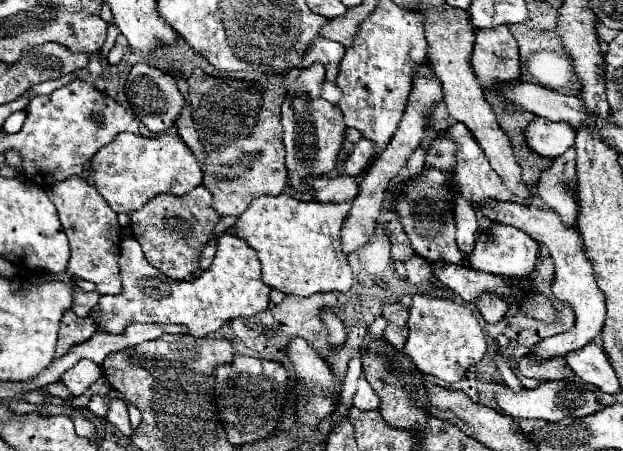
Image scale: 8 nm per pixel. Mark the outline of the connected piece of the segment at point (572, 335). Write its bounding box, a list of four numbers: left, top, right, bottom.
[479,200,605,362]

